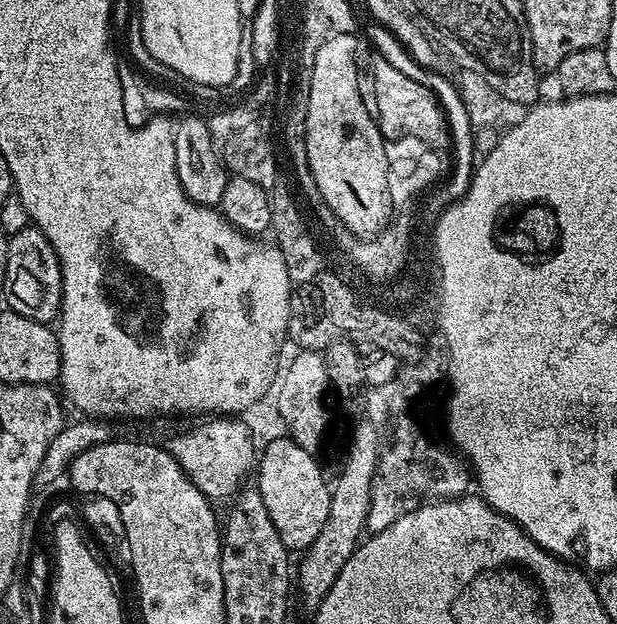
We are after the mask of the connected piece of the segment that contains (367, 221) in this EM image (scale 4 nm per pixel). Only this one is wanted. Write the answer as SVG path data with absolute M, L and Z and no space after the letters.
M336 33L324 40L316 51L316 62L312 67L312 86L307 101L305 119L306 156L305 165L315 166L319 177L319 186L327 192L328 199L333 199L337 211L348 221L346 227L370 231L377 227L386 216L388 199L384 184L384 159L380 148L380 135L377 125L367 121L369 105L363 102L363 93L359 90L359 69L355 66L355 33Z

